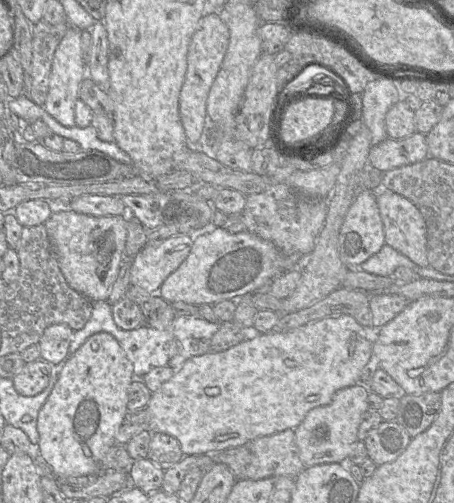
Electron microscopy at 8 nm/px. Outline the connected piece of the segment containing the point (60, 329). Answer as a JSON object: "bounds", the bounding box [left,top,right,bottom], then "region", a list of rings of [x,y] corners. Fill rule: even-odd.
{"bounds":[40,324,74,365],"region":[[[53,324],[47,327],[40,340],[40,357],[54,365],[64,361],[69,354],[69,347],[74,330],[66,324]]]}

